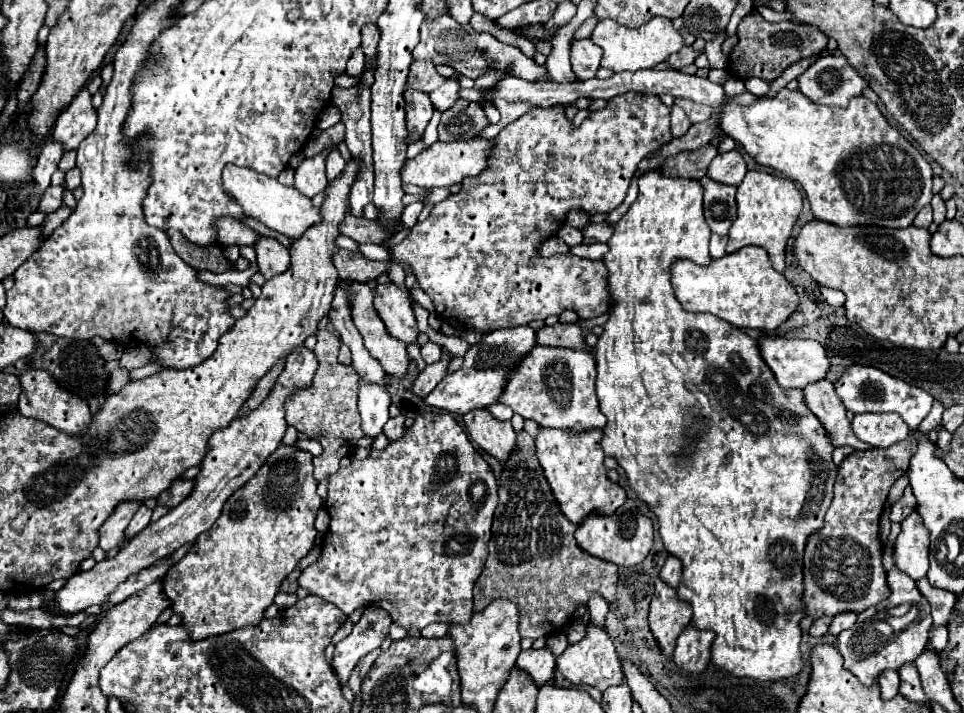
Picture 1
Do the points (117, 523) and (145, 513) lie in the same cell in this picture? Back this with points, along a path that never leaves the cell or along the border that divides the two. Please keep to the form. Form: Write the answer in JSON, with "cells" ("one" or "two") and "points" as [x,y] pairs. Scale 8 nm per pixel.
{"cells":"two","points":[[124,537],[125,529],[127,529],[129,523],[131,522],[131,519],[139,510],[140,504]]}

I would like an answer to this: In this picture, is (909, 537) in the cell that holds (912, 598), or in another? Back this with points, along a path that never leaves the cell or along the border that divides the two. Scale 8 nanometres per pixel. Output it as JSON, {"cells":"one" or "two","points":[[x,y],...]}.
{"cells":"two","points":[[895,566],[897,566],[903,573],[910,575],[911,579],[916,580]]}

